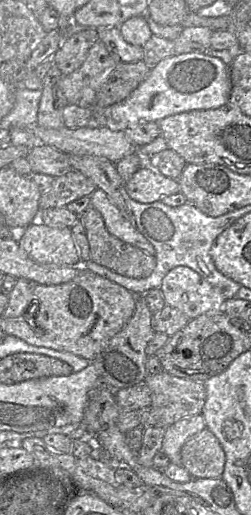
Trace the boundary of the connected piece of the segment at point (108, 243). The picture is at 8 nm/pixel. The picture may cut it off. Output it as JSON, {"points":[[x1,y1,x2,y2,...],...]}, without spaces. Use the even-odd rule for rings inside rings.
{"points":[[89,207,79,216,86,230,92,263,130,278,151,275,155,268,154,256,112,236,95,208]]}

